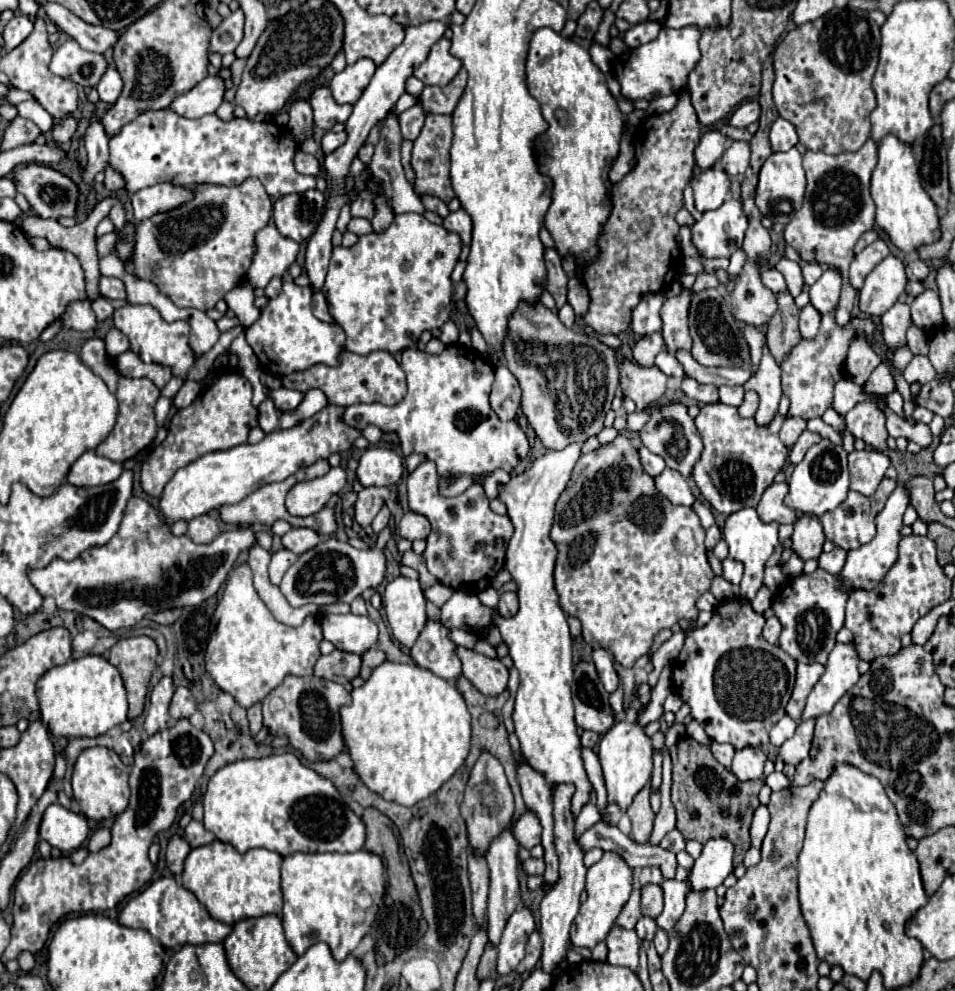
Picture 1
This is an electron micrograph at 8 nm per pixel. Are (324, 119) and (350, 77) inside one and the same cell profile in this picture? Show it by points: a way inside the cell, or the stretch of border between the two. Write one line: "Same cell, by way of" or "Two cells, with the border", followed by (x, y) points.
Two cells, with the border (330, 86), (333, 96), (336, 98), (336, 101), (338, 101), (338, 103), (352, 104), (353, 106)

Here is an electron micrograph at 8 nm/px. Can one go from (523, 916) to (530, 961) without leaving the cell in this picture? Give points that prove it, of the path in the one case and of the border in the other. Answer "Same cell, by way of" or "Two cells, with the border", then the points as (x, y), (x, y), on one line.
Two cells, with the border (515, 970), (520, 961), (525, 957), (525, 948), (530, 935), (538, 929)

